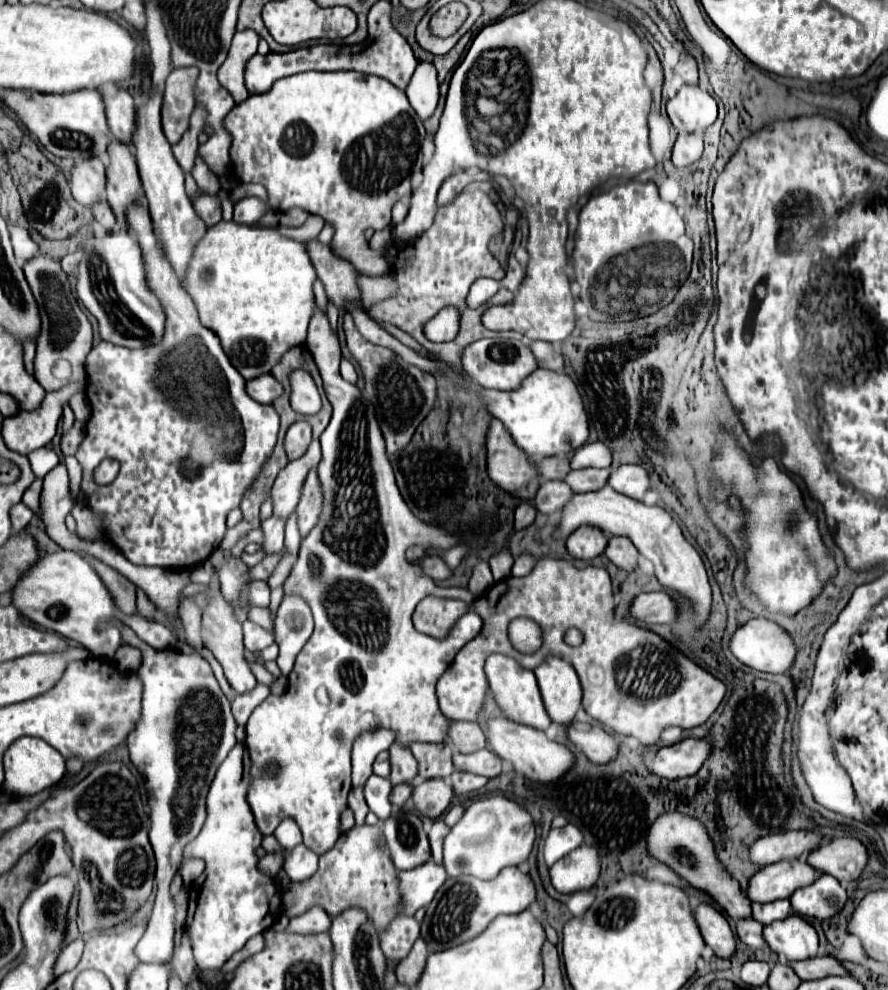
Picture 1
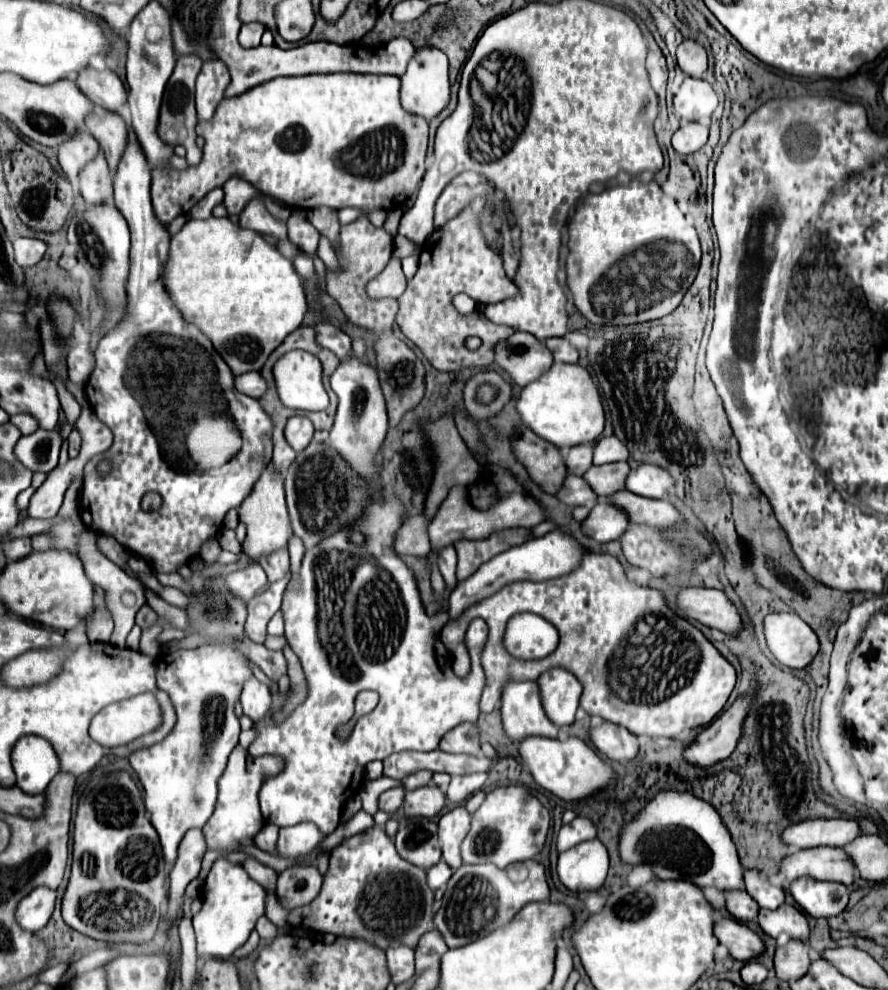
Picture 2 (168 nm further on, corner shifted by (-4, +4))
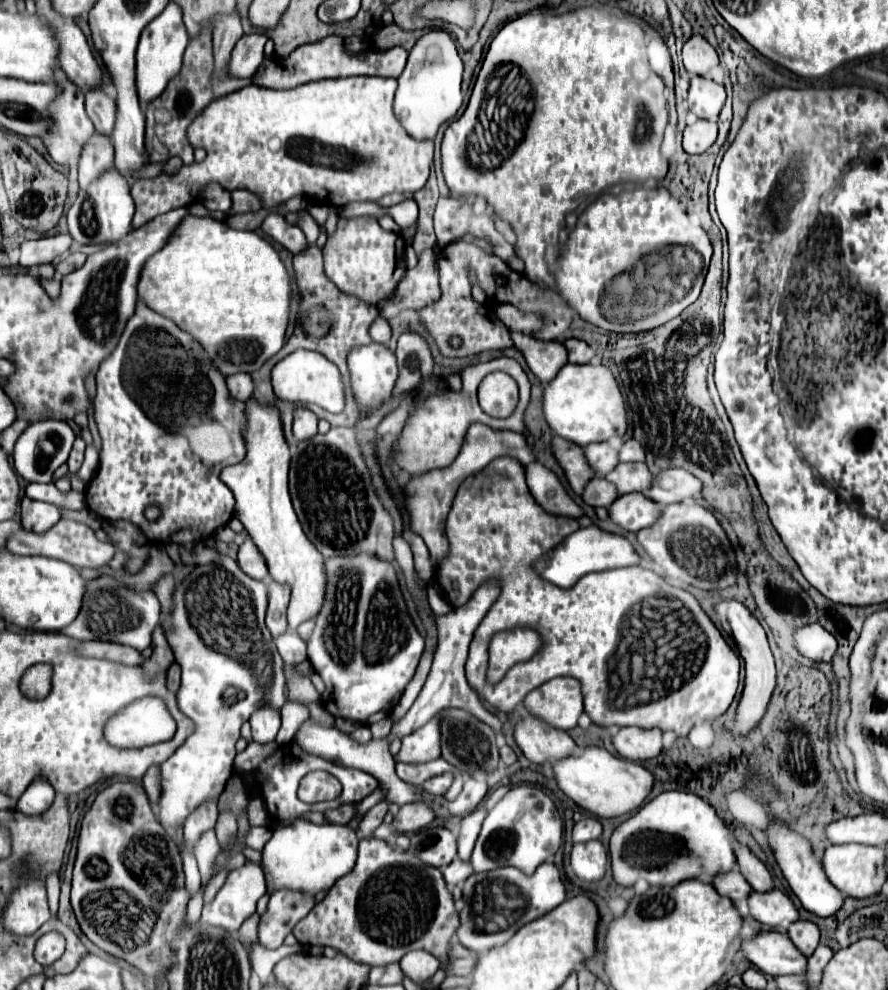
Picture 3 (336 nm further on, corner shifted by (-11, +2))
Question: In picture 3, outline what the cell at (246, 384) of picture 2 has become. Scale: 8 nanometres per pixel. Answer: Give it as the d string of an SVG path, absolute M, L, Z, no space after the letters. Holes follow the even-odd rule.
M236 373L234 377L226 377L230 395L238 401L248 401L254 395L254 381L248 373Z

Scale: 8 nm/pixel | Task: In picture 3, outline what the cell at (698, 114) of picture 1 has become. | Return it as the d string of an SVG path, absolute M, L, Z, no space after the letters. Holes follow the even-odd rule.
M692 77L688 89L688 109L706 121L718 121L720 109L726 101L726 91L720 83L706 77Z

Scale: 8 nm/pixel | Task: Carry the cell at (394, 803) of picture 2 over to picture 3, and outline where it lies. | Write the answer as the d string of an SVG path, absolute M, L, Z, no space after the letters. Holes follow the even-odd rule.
M380 801L378 805L374 805L374 807L364 815L364 819L362 819L362 823L360 823L360 833L362 833L362 837L370 837L370 835L372 835L372 831L382 823L384 815L388 813L388 809L390 809L390 803L388 803L388 801Z

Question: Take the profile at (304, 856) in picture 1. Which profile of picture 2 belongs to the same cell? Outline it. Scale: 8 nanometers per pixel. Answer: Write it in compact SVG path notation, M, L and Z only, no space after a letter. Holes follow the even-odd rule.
M289 867L277 875L277 901L287 911L311 903L319 889L321 875L317 867Z

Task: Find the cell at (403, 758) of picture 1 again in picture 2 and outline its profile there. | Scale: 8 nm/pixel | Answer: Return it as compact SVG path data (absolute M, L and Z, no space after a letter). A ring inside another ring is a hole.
M417 771L417 773L409 775L409 777L405 777L403 779L403 785L405 785L405 789L411 791L411 789L417 789L417 787L429 785L431 783L431 777L433 777L431 771Z

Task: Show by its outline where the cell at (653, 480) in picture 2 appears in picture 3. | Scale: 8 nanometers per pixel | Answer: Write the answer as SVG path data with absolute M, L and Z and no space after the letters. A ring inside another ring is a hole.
M664 469L654 475L652 485L644 495L660 505L670 505L694 497L696 493L700 493L700 489L702 483L692 473L684 469Z

